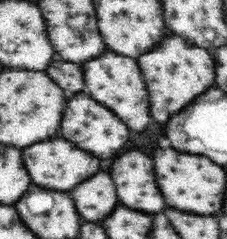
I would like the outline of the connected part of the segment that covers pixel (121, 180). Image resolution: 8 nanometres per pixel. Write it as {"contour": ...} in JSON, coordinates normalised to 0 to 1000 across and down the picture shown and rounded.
{"contour":[[[586,632],[524,657],[489,690],[489,732],[542,858],[648,891],[700,891],[736,866],[692,782],[683,682],[656,649]]]}

